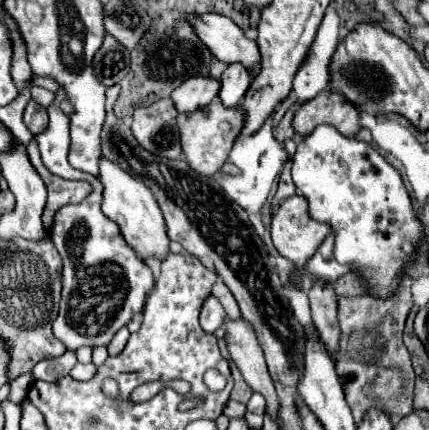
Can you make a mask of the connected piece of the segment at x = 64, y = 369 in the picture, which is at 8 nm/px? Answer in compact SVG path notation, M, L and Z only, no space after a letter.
M66 351L64 355L56 357L56 359L46 359L42 363L38 363L32 373L34 373L34 379L44 379L44 381L54 381L54 379L60 379L64 375L70 373L70 369L78 363L76 359L76 351Z

